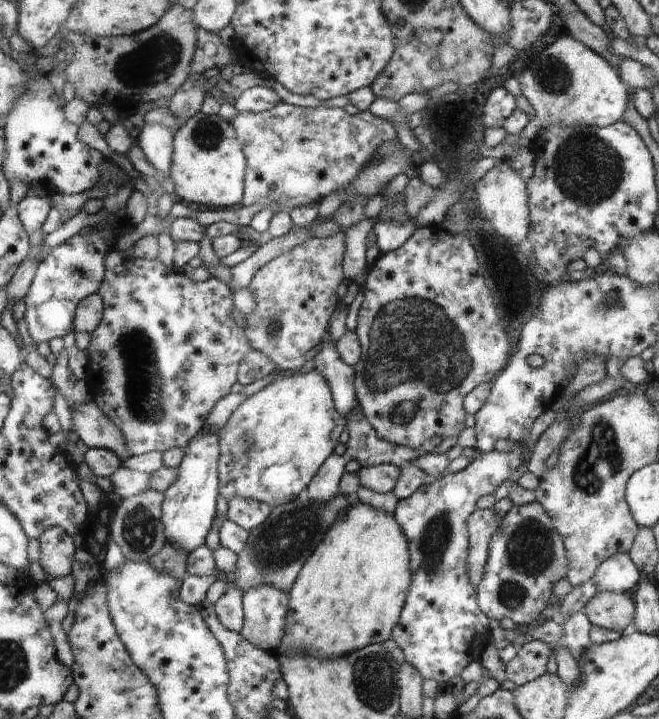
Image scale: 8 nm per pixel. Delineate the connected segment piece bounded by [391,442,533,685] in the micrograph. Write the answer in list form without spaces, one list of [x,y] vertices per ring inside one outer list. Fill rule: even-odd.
[[[525,442],[515,443],[512,450],[508,452],[495,449],[492,452],[481,453],[464,470],[454,474],[446,471],[430,484],[421,485],[410,497],[400,499],[393,512],[396,522],[400,524],[408,540],[412,580],[398,624],[392,629],[391,639],[404,653],[405,662],[418,668],[422,678],[432,678],[438,684],[450,685],[450,680],[458,678],[470,662],[482,662],[482,651],[489,641],[486,627],[488,618],[478,606],[477,588],[470,584],[470,576],[467,575],[467,549],[469,548],[467,520],[477,509],[477,502],[481,496],[494,494],[504,480],[514,475],[520,464],[530,460],[533,448],[529,446],[526,450],[524,447],[526,447]]]

